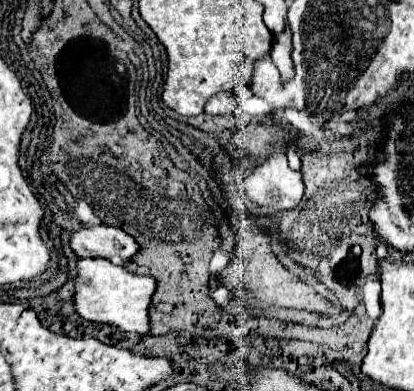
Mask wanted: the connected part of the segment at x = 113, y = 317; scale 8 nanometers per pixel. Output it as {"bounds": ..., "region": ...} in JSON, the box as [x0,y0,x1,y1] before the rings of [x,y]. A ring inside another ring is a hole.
{"bounds":[73,258,155,334],"region":[[[77,258],[73,306],[83,320],[113,324],[127,332],[147,334],[149,332],[147,310],[151,304],[153,290],[155,290],[155,280],[151,276],[131,274],[125,268],[115,266],[103,258]]]}

